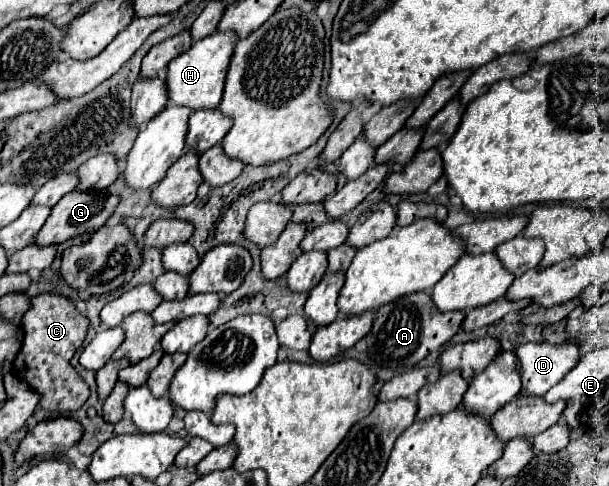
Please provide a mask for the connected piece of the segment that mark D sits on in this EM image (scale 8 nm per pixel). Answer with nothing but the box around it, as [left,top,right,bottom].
[515,342,579,396]

